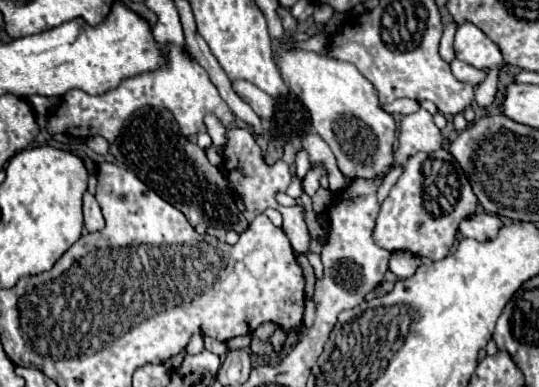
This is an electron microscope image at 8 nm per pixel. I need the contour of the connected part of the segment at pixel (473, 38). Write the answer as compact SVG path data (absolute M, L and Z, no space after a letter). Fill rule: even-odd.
M474 23L458 25L454 37L454 51L456 51L456 59L466 61L476 69L505 65L498 45L492 43Z

